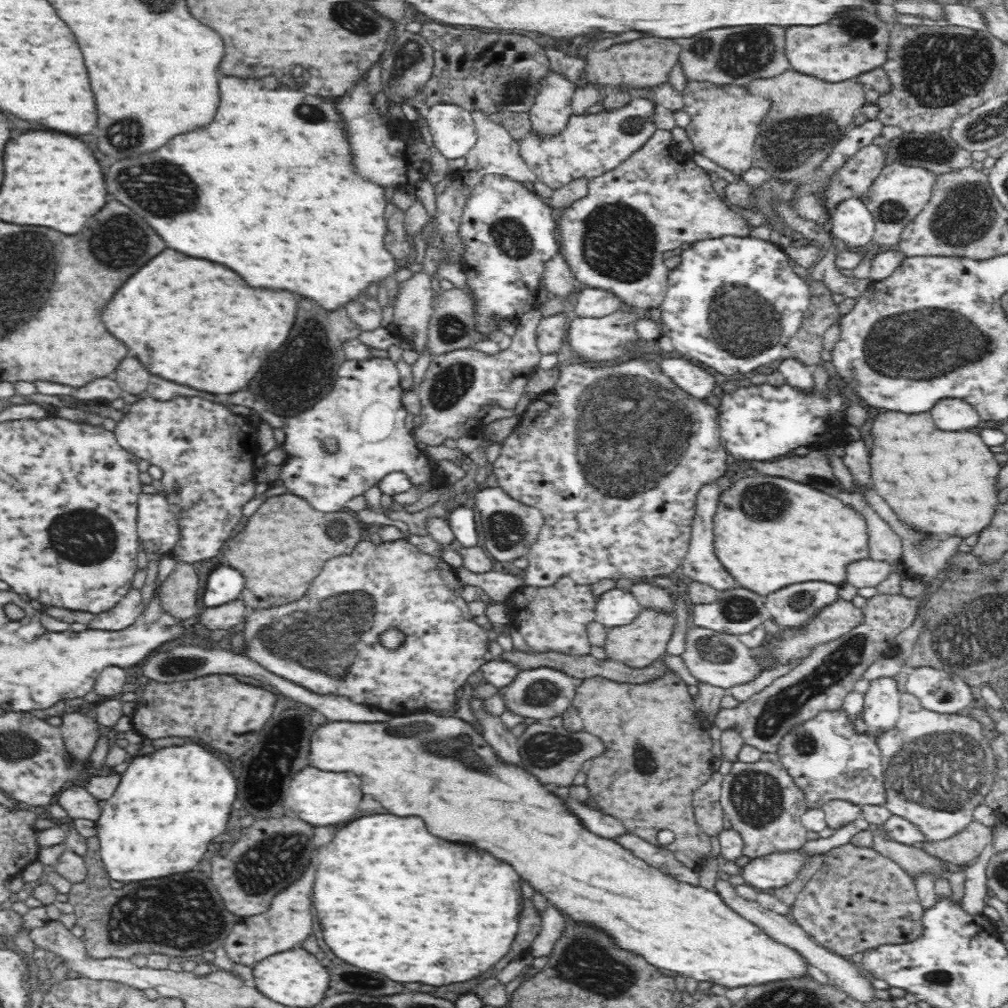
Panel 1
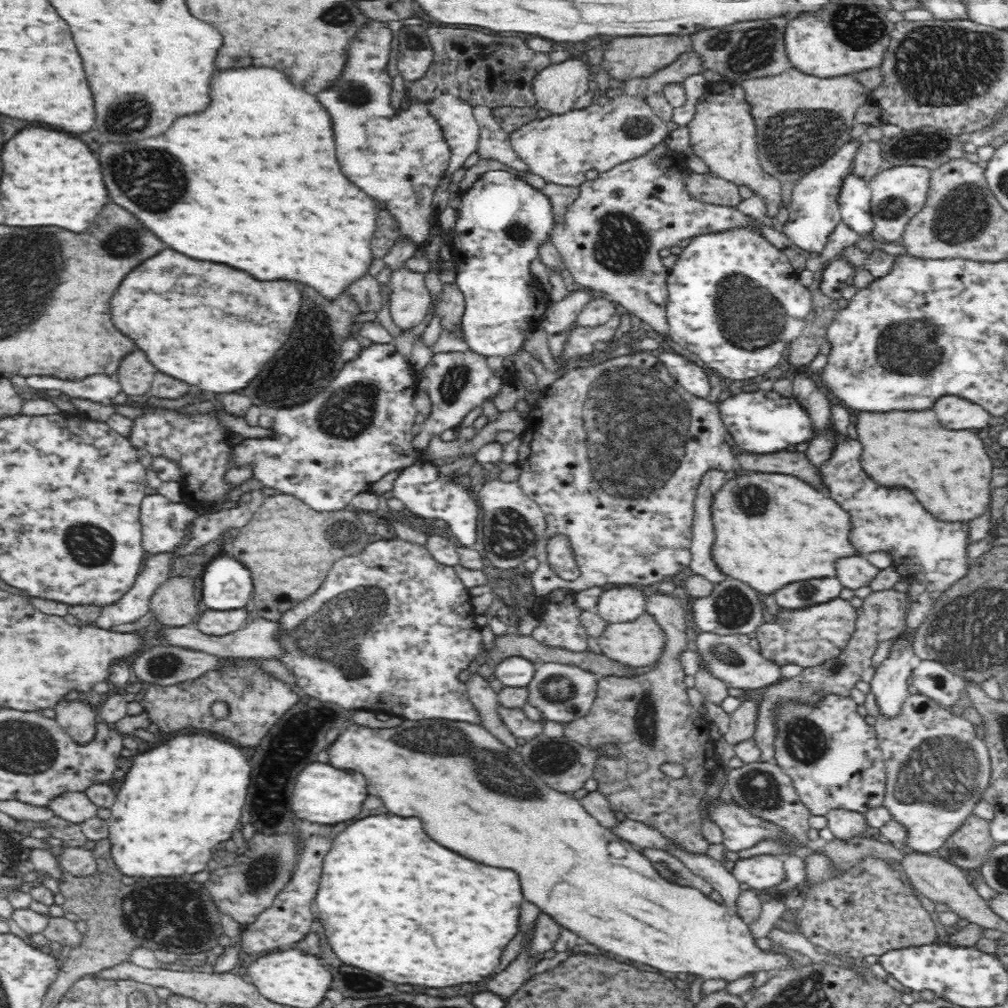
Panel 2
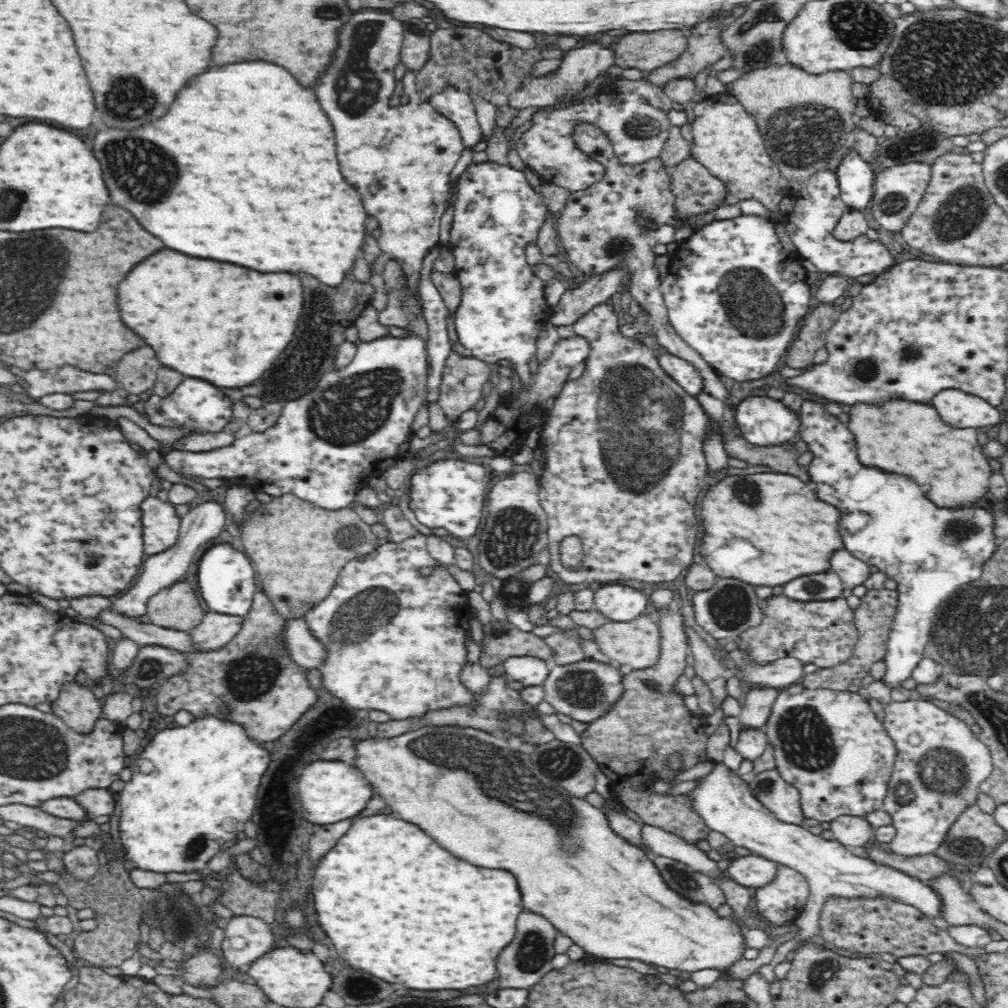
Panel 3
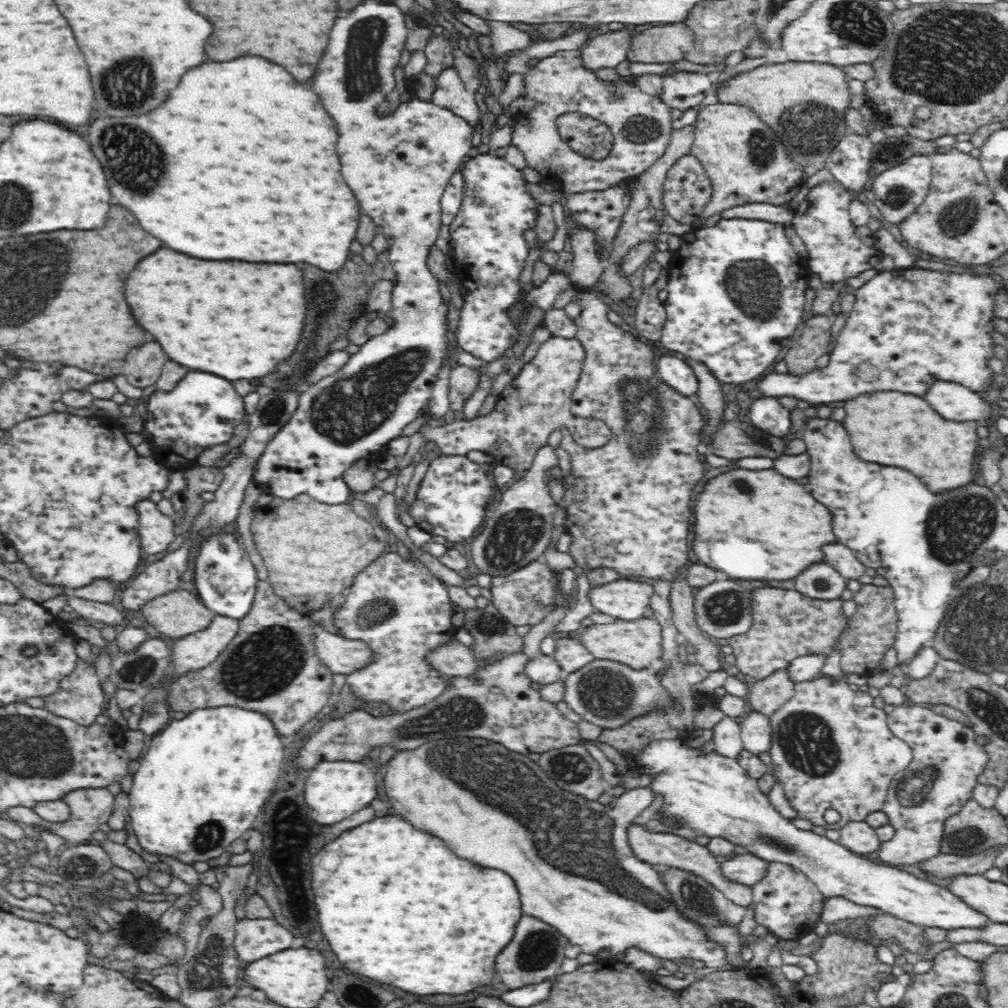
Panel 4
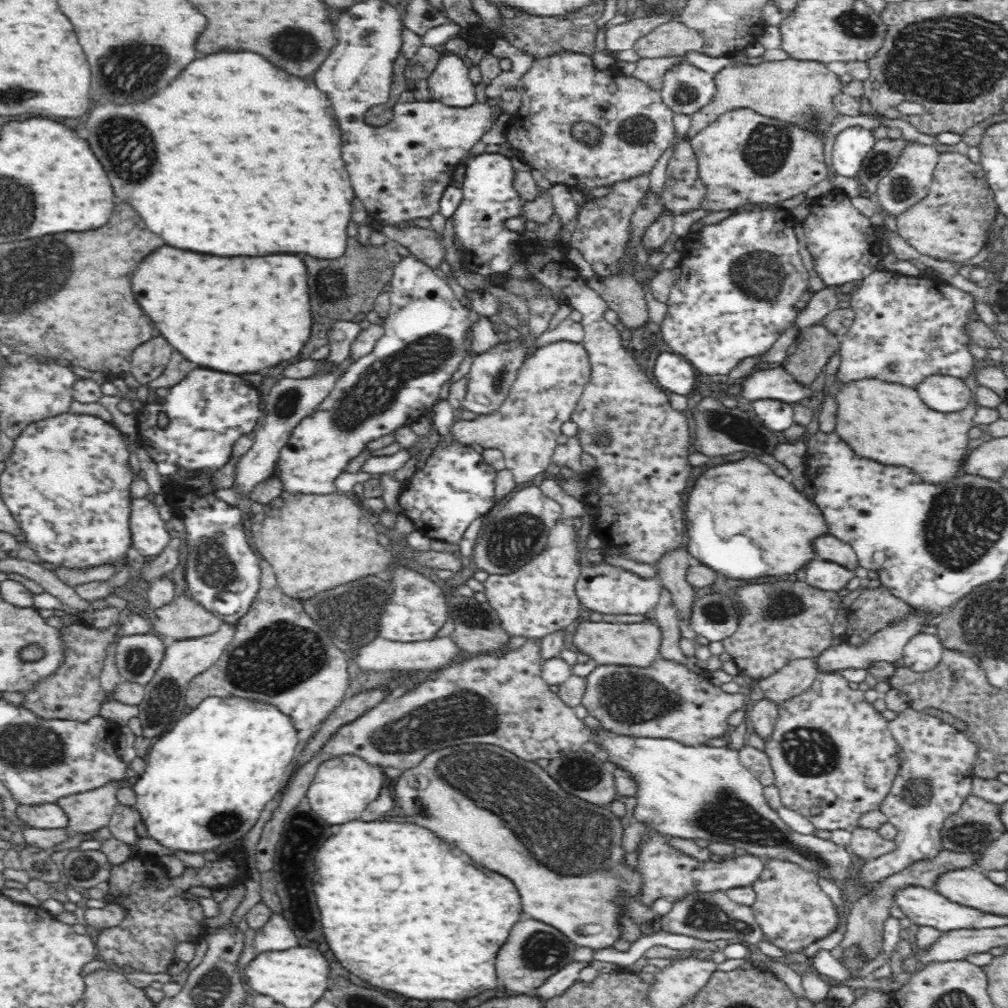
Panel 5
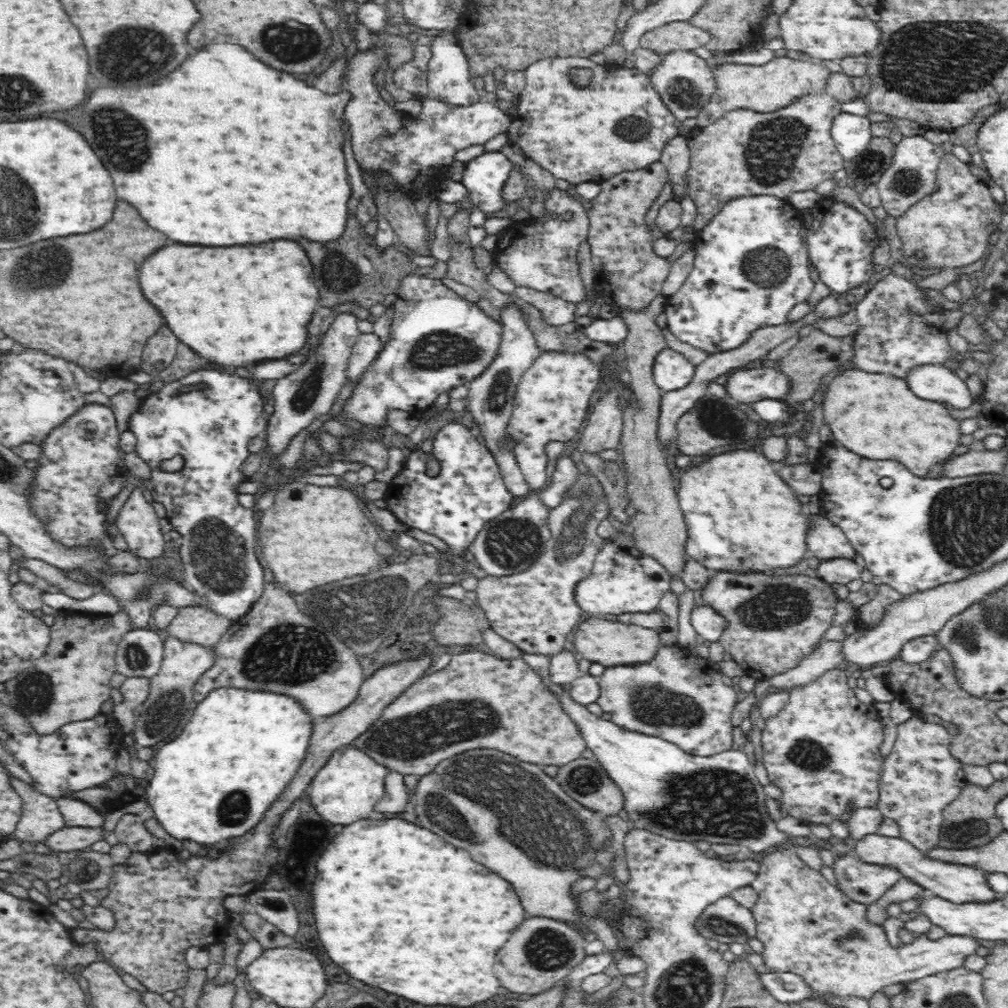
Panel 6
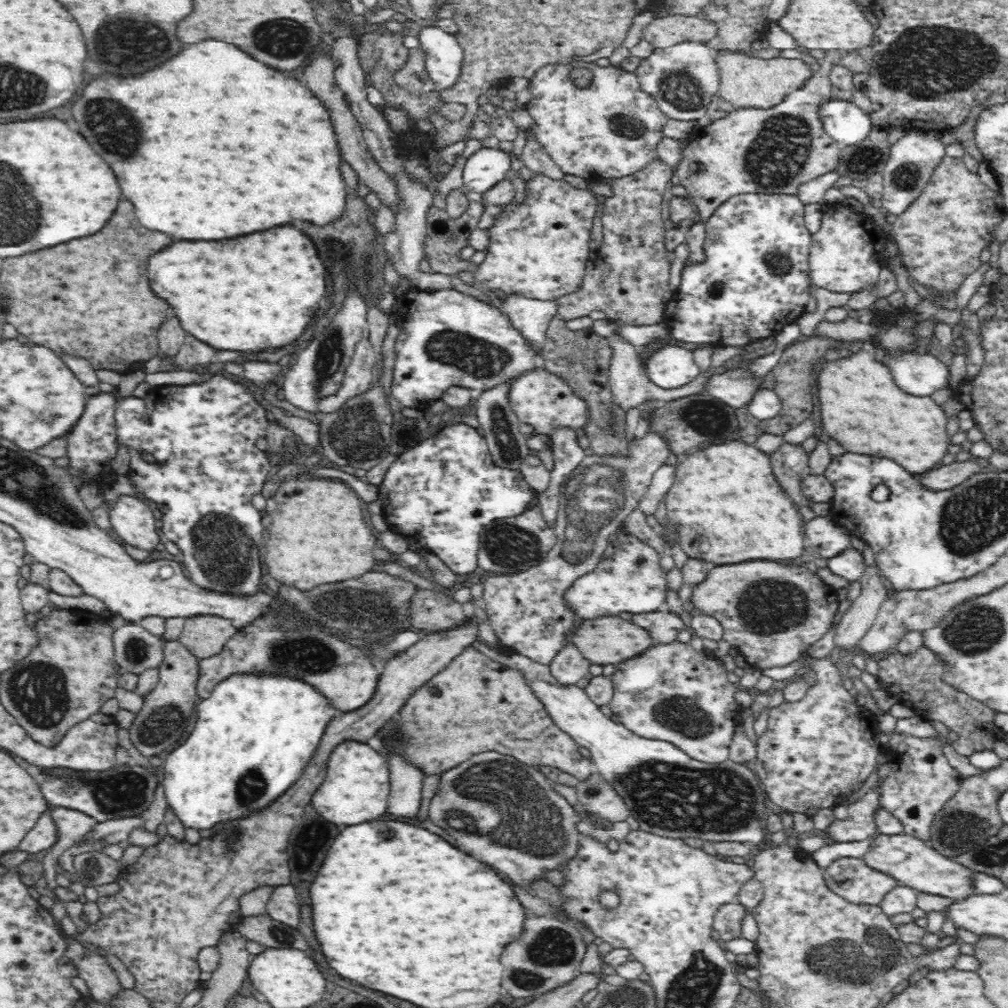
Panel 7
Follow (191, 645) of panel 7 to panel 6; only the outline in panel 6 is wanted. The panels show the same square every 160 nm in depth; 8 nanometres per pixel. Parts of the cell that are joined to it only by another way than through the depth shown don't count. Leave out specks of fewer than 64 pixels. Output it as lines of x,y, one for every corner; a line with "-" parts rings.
187,605
186,608
177,609
163,634
184,643
196,643
212,649
232,624
232,620
206,606

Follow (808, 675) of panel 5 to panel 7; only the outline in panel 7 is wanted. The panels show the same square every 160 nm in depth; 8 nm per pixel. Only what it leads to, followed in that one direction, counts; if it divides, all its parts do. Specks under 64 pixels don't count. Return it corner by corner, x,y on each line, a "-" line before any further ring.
876,565
867,566
859,578
861,593
841,616
834,636
835,648
843,654
852,650
870,631
887,592

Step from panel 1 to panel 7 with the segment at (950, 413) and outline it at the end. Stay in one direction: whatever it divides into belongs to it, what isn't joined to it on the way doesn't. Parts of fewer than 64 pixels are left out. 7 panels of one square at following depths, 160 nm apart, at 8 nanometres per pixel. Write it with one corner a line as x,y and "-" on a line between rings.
937,352
898,356
888,365
898,386
914,396
928,397
948,384
949,368

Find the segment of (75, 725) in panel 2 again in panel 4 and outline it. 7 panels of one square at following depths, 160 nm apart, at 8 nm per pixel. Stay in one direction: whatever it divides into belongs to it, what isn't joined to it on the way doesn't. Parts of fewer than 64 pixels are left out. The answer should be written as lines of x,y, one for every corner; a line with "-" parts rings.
79,659
73,672
62,678
60,690
44,698
44,709
89,727
106,706
104,695
96,667

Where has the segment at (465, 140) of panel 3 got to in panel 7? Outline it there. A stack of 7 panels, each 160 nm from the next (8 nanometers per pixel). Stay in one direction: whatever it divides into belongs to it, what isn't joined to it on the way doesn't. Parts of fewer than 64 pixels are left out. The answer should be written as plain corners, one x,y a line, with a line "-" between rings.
425,26
418,32
419,47
425,52
425,67
438,92
448,90
460,79
464,60
460,39
442,28

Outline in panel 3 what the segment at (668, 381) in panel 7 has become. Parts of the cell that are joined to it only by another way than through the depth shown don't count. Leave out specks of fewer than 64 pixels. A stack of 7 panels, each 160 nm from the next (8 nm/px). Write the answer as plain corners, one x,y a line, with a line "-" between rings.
663,353
658,356
661,367
679,384
687,393
694,395
702,392
705,381
701,375
700,368
680,356

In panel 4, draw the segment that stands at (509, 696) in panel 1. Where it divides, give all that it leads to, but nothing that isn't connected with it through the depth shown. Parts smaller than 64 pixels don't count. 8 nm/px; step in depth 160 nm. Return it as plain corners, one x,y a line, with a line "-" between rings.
597,660
574,673
565,674
566,695
564,701
570,709
580,714
583,720
596,724
601,729
615,728
628,719
649,710
673,706
673,697
662,687
661,679
654,670
633,670
624,664
610,660

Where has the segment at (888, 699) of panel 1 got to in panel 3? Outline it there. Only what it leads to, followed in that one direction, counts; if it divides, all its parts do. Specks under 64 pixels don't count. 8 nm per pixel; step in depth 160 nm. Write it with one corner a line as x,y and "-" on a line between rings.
804,400
802,402
802,408
800,408
800,420
802,420
802,440
808,444
808,448
813,452
812,464
808,466
810,468
810,476
812,480
818,484
816,492
820,496
820,500
826,500
834,506
840,508
842,512
842,538
844,538
844,544
848,548
848,552
851,552
856,558
867,562
870,565
877,566
879,570
885,573
889,578
895,580
898,584
897,591
899,592
899,603
897,608
897,615
895,616
892,632
890,632
885,656
883,659
884,665
886,665
886,672
880,679
882,685
888,688
890,691
896,690
899,686
911,677
912,672
918,667
918,664
925,657
925,646
929,642
929,631
933,624
934,618
937,616
938,608
941,606
941,602
954,590
958,589
962,584
976,580
981,576
981,569
995,545
1000,542
1000,539
994,536
992,532
992,525
990,525
990,511
982,508
970,508
966,512
946,512
946,510
940,510
940,508
934,508
934,504
930,504
922,494
920,494
920,488
914,480
906,480
906,476
890,476
890,474
884,474
884,472
878,472
876,468
864,468
860,462
858,462
858,456
856,456
856,440
854,440
854,434
846,428
846,424
842,424
836,416
828,414
826,412
826,406
816,402
816,400

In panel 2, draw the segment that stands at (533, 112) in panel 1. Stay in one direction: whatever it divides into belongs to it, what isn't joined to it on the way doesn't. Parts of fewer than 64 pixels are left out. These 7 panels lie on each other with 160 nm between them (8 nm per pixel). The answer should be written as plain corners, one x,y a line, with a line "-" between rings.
582,56
543,68
533,80
537,107
550,116
573,111
578,94
588,89
591,78

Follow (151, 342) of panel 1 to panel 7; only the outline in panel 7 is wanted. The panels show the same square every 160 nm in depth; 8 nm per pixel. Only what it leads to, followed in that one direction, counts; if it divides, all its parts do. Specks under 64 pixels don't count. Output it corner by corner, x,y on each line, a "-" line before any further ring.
290,226
290,228
274,228
274,232
258,232
258,236
238,236
238,240
220,240
220,242
214,240
214,244
202,244
202,242
190,244
186,240
174,242
168,248
164,248
162,252
150,256
150,260
148,260
148,280
150,280
152,290
174,308
178,320
182,322
182,328
188,334
192,334
198,340
214,346
216,350
238,350
238,352
260,352
260,350
270,348
270,346
280,348
280,346
286,346
286,344
294,342
306,330
310,318
314,316
314,312
308,310
308,308
316,306
318,300
326,292
326,286
324,286
326,284
326,268
324,268
322,260
318,258
318,252
316,252
312,240
294,226

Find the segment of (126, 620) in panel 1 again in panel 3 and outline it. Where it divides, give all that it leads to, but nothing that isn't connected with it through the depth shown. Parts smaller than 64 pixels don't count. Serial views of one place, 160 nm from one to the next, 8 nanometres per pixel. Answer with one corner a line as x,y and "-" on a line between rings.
205,502
191,508
186,515
181,517
181,525
179,528
178,540
168,549
161,553
150,555
144,562
144,570
140,572
140,576
134,579
134,586
126,589
122,596
108,599
110,601
111,614
124,615
130,619
136,616
144,616
147,613
147,604
151,596
154,596
162,588
174,584
186,572
186,568
190,566
190,562
196,556
196,550
210,542
212,538
216,538
223,530
225,519
228,518
221,506
221,503

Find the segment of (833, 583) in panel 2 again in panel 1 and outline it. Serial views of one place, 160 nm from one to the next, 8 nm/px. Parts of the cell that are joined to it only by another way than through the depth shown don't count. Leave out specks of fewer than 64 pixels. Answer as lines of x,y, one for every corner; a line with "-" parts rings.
822,582
792,584
765,596
768,618
784,631
801,635
826,607
839,599
838,586

